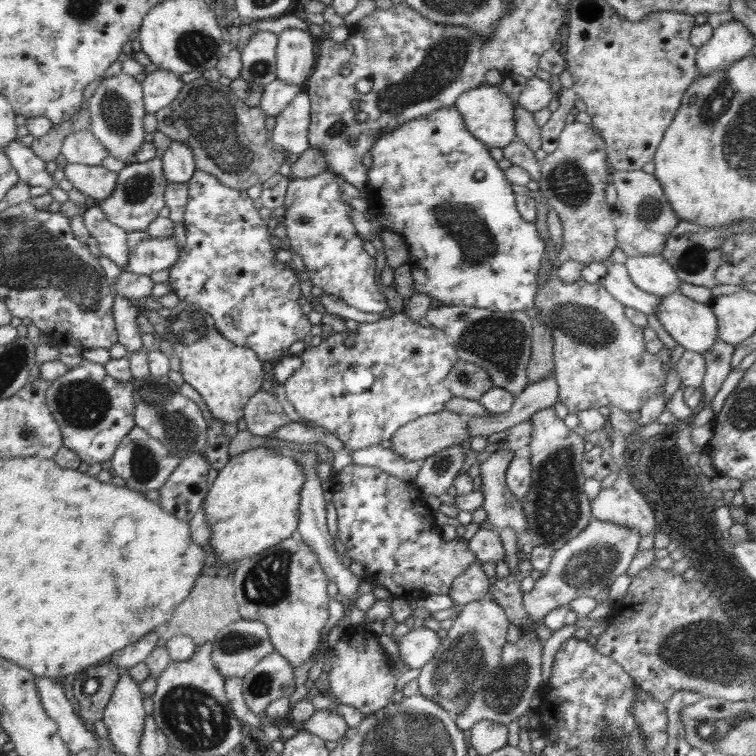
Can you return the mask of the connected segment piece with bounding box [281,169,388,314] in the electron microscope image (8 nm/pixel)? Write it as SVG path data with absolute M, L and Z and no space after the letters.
M326 169L318 175L289 182L283 205L285 216L281 219L286 224L285 242L302 258L313 286L340 298L348 306L380 314L388 303L376 284L376 259L350 219L353 207L343 198L340 188L343 181L339 174Z

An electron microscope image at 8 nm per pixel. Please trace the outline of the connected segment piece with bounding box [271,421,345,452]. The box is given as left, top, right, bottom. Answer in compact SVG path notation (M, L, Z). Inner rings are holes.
M305 421L301 422L288 422L279 428L271 435L283 441L293 443L324 443L333 452L344 452L343 443L337 440L326 432L324 428L318 427L314 424L306 424Z

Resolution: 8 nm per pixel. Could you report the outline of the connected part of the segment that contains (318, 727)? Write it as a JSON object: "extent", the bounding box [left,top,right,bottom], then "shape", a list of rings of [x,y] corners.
{"extent":[303,707,348,741],"shape":[[[332,707],[315,710],[314,714],[303,724],[304,731],[319,736],[325,741],[336,741],[342,738],[348,728],[346,721]]]}

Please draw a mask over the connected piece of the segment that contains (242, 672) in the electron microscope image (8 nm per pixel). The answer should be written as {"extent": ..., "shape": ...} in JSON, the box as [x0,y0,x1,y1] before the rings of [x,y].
{"extent":[211,620,275,679],"shape":[[[235,620],[219,630],[211,643],[212,662],[224,679],[246,677],[262,658],[275,651],[272,641],[270,641],[268,627],[258,620]]]}

